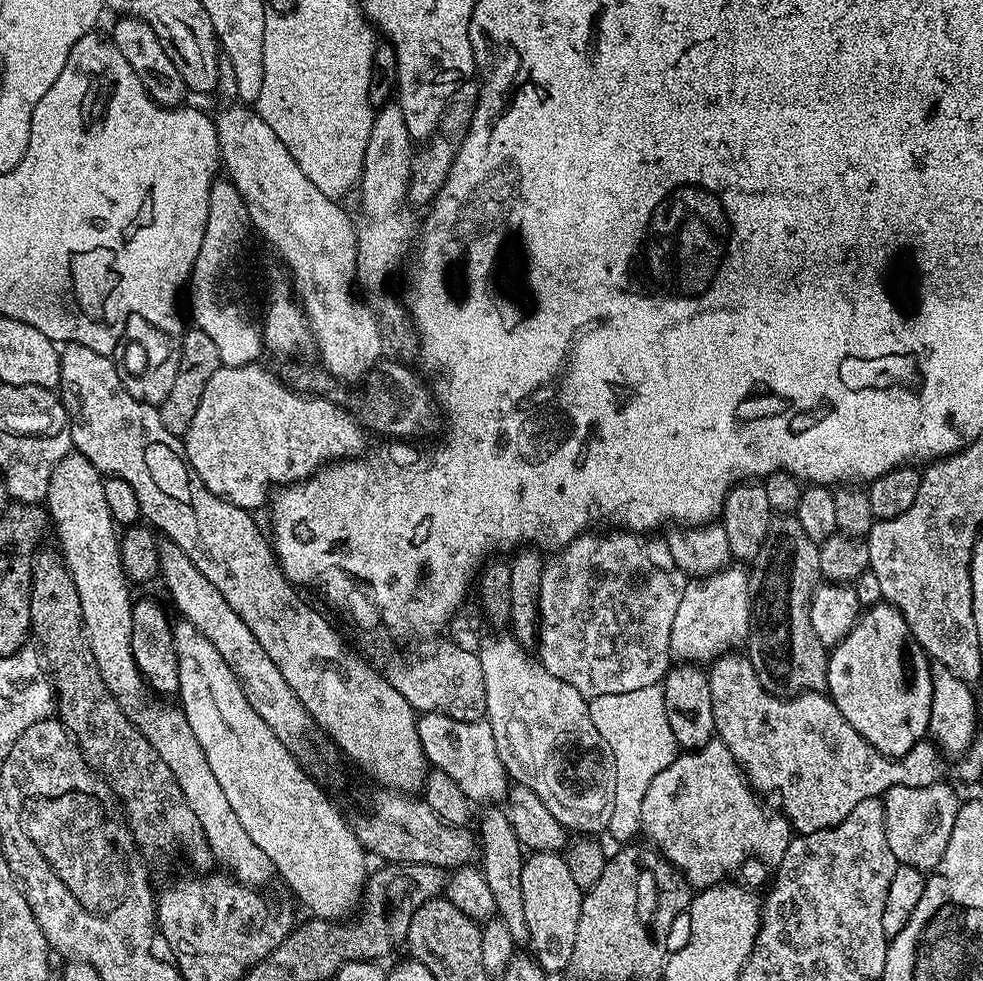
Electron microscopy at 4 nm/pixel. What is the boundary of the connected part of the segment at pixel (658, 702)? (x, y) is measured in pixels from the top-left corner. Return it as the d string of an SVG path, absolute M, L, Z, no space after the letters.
M657 683L620 694L594 696L588 700L588 709L594 726L598 726L598 734L606 738L616 755L618 790L614 790L614 818L610 818L606 832L620 840L616 842L628 842L635 837L632 836L635 832L641 831L642 798L646 798L650 782L654 782L678 755L674 730L670 730L666 719L664 689Z

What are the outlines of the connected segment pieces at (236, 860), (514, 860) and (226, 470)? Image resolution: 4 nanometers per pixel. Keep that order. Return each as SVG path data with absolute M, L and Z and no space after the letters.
M69 451L54 466L48 483L46 497L46 511L51 523L56 524L56 536L60 539L58 551L64 557L64 565L68 573L74 578L74 586L78 590L78 602L82 602L82 618L86 626L86 634L90 638L90 650L94 650L94 662L98 662L98 674L102 674L102 682L106 682L106 690L118 702L118 706L128 716L128 721L136 725L136 729L148 739L150 746L158 750L162 762L170 766L170 774L178 782L186 802L190 802L190 810L198 822L202 822L202 830L206 834L206 842L212 847L212 855L217 861L225 864L231 875L235 876L242 884L264 886L271 876L274 876L274 865L265 851L246 834L246 826L238 822L238 814L234 814L233 807L226 800L226 793L214 778L214 770L210 770L210 762L206 762L206 754L202 752L202 746L198 744L198 738L194 736L194 730L190 730L190 722L186 722L186 714L183 708L163 708L156 699L150 695L150 689L144 682L144 675L138 670L138 662L134 662L134 650L132 649L132 606L133 597L128 597L130 581L124 574L124 567L120 561L120 541L118 539L118 525L112 519L110 506L106 506L105 477L79 452Z
M488 806L483 809L478 827L478 839L482 853L482 871L486 882L490 882L490 894L494 894L496 916L503 918L506 926L510 926L510 934L517 946L529 943L526 926L526 905L522 903L522 866L526 859L518 834L514 834L514 826L510 826L507 811L500 806Z
M259 363L234 366L233 368L221 366L206 382L206 390L202 390L202 402L198 402L198 410L194 410L194 418L191 419L190 426L182 437L184 454L188 457L188 464L198 474L198 478L204 483L206 490L210 490L218 498L222 498L234 506L249 510L257 510L256 508L262 507L263 504L265 507L269 503L270 491L268 492L268 484L276 484L275 486L295 484L298 480L308 479L325 462L335 462L345 458L359 457L363 453L360 451L364 448L364 435L366 435L365 429L362 427L359 419L349 409L348 413L346 409L339 408L332 401L332 398L325 398L320 394L301 394L292 386L287 388L278 377L260 367L261 365Z

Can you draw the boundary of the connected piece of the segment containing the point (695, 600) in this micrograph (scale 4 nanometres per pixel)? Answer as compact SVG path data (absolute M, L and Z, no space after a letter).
M725 566L710 576L692 578L682 590L674 626L670 629L670 650L676 662L711 662L745 643L752 617L752 596L748 592L749 573Z

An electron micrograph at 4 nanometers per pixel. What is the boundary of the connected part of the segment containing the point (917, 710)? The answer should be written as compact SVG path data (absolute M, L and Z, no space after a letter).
M887 602L875 604L861 611L860 619L842 638L842 642L831 649L828 658L827 695L831 696L842 718L873 744L884 756L899 758L905 756L916 744L928 736L930 702L932 701L932 670L930 657L924 647L914 638L906 618Z

